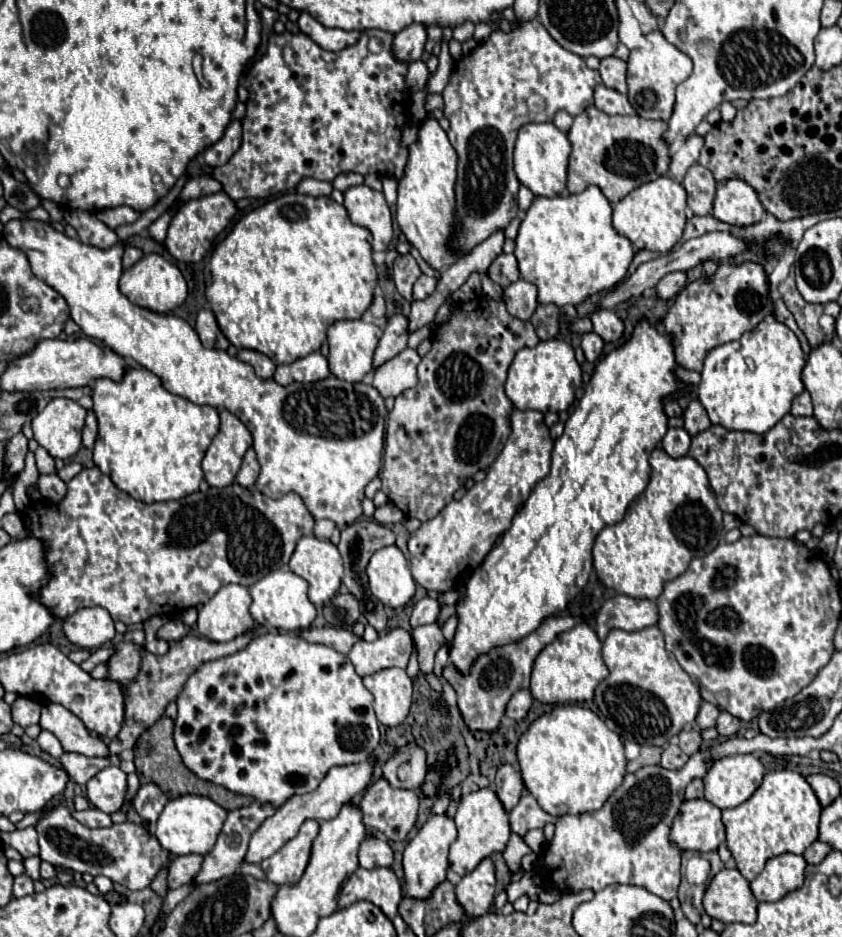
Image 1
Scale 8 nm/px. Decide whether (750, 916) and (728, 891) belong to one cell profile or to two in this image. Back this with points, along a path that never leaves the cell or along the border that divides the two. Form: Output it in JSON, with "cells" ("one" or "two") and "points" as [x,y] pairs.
{"cells":"one","points":[[747,917],[735,902]]}

